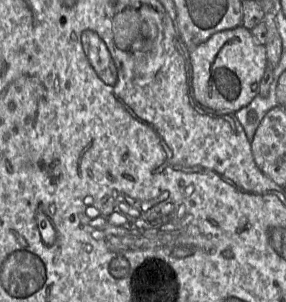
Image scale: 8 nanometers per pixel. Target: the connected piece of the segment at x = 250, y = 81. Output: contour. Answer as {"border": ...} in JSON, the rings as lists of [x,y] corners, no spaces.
{"border":[[[243,25],[214,33],[189,54],[191,92],[201,106],[221,113],[235,113],[258,94],[267,67],[266,47],[257,43]]]}

